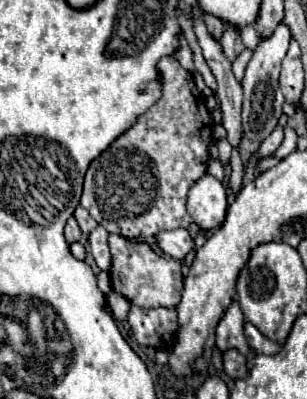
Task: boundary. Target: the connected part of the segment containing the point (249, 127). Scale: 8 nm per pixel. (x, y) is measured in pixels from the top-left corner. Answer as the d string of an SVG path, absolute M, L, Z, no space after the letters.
M280 22L276 26L276 30L268 36L262 38L260 44L256 46L248 66L246 66L246 76L242 80L242 88L244 88L244 106L242 106L242 126L244 126L244 134L250 140L262 142L278 124L278 118L282 114L282 104L284 104L284 96L280 92L278 86L278 76L280 76L280 64L282 58L288 50L290 44L290 30L288 26L284 26L284 22Z

